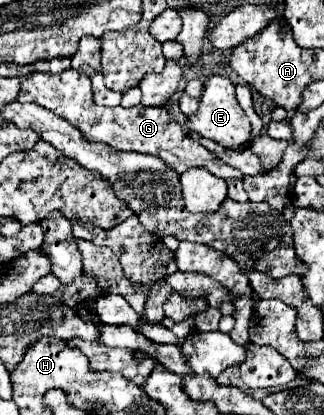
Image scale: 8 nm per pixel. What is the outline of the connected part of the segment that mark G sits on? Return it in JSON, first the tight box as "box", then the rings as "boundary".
{"box":[18,69,243,179],"boundary":[[[68,69],[60,75],[48,75],[48,73],[34,73],[30,77],[22,77],[22,89],[18,95],[20,103],[36,103],[54,115],[66,119],[76,129],[82,131],[82,135],[88,141],[100,141],[110,145],[112,149],[120,151],[136,151],[136,153],[150,153],[166,161],[176,173],[184,173],[190,167],[208,167],[210,173],[222,179],[242,179],[243,175],[238,169],[224,165],[220,159],[216,159],[208,149],[204,149],[198,141],[190,139],[184,129],[180,129],[180,123],[168,113],[164,107],[144,107],[136,105],[132,109],[124,107],[98,107],[92,99],[92,87],[86,75],[80,75],[74,69]]]}

